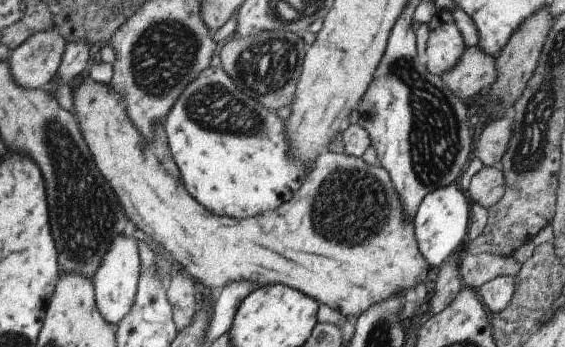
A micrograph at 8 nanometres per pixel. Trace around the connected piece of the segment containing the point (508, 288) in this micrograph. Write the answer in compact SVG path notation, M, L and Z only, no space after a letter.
M501 275L501 277L493 277L491 281L483 283L475 292L487 314L492 314L505 309L509 299L513 297L513 291L515 291L513 276Z

